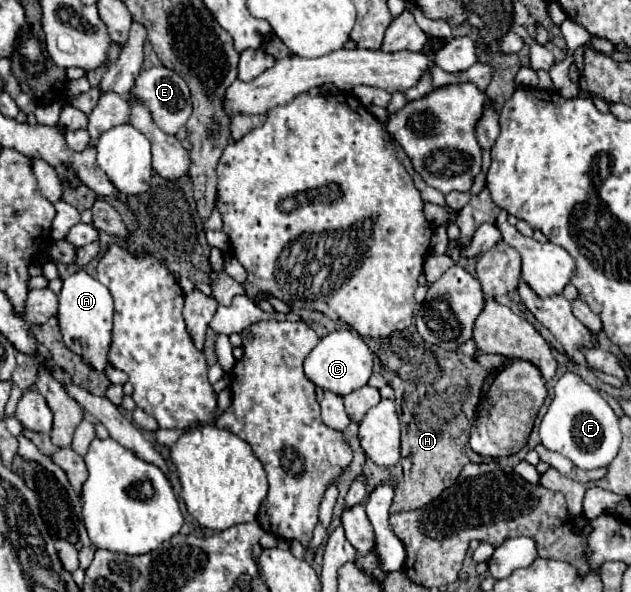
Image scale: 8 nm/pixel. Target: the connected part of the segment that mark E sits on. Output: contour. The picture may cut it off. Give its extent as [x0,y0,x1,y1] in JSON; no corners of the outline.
[131,65,191,135]

